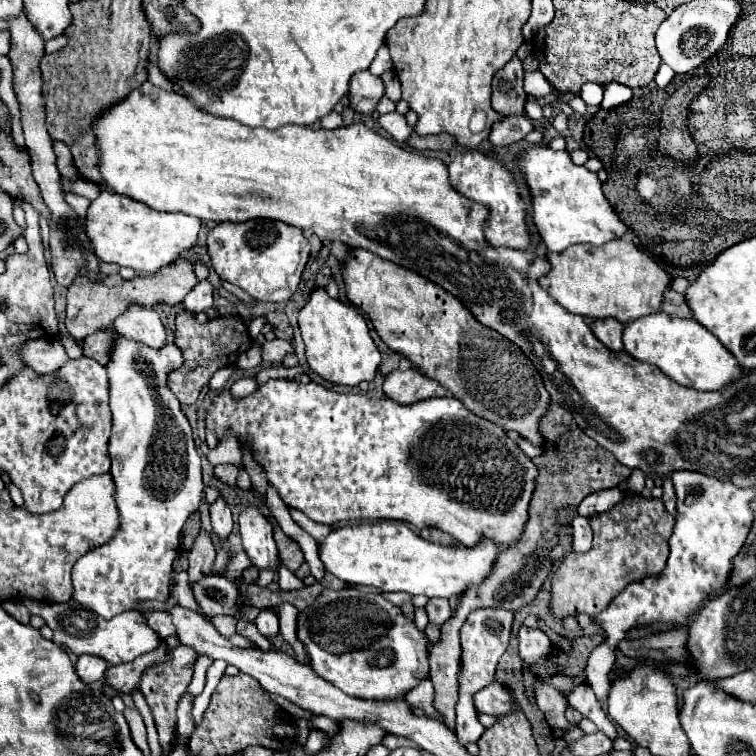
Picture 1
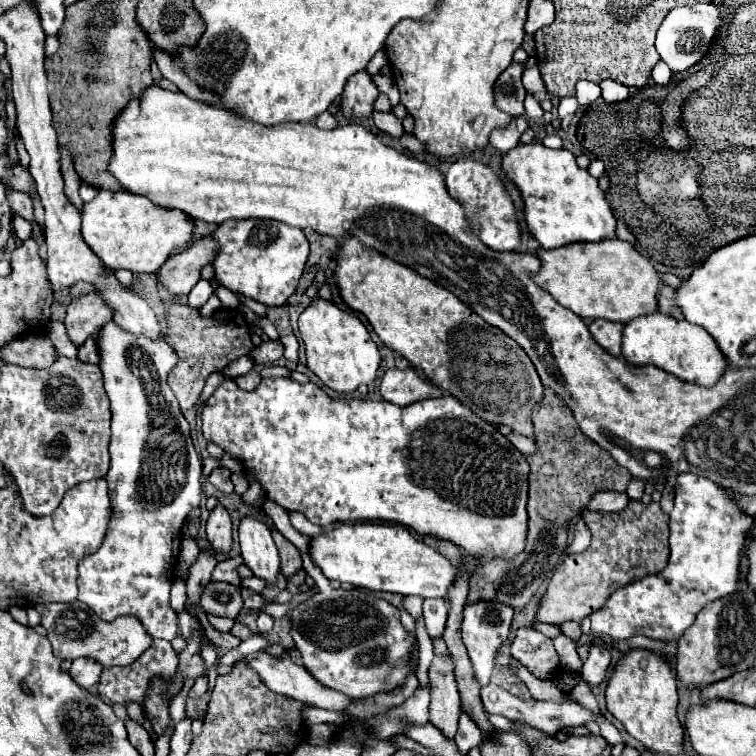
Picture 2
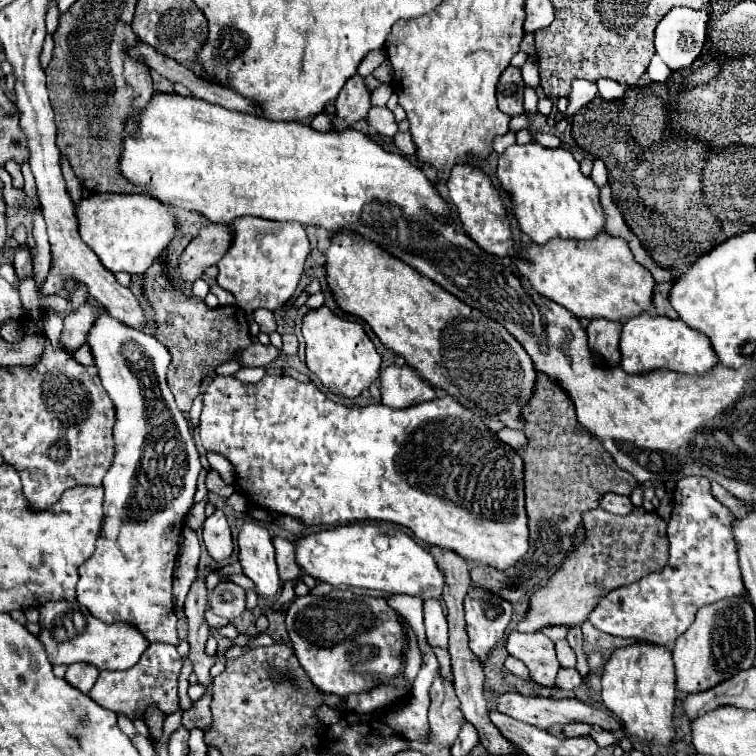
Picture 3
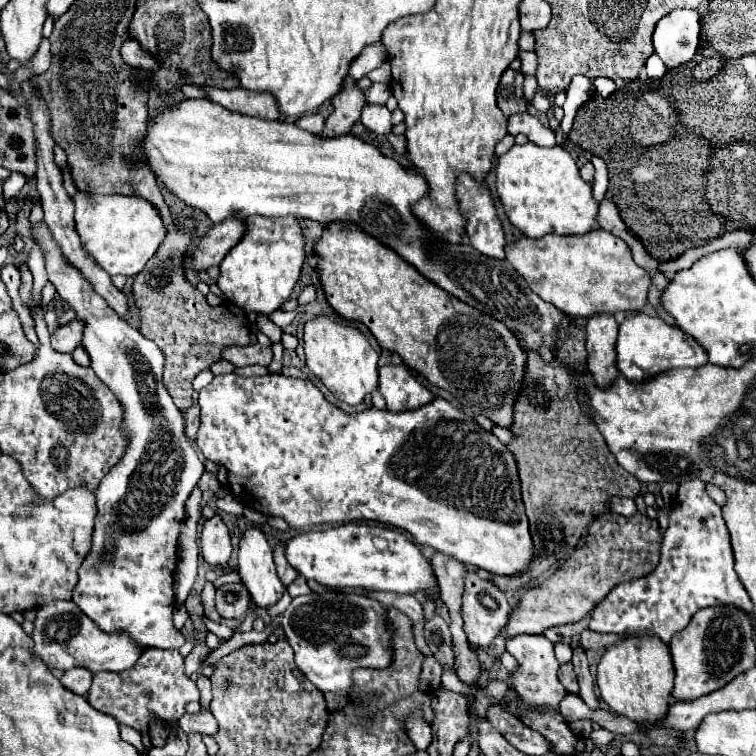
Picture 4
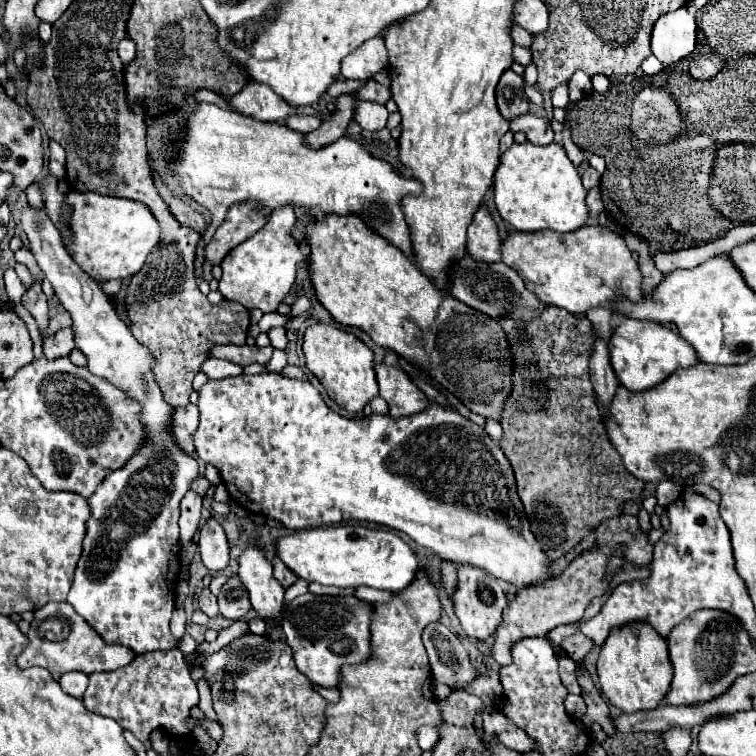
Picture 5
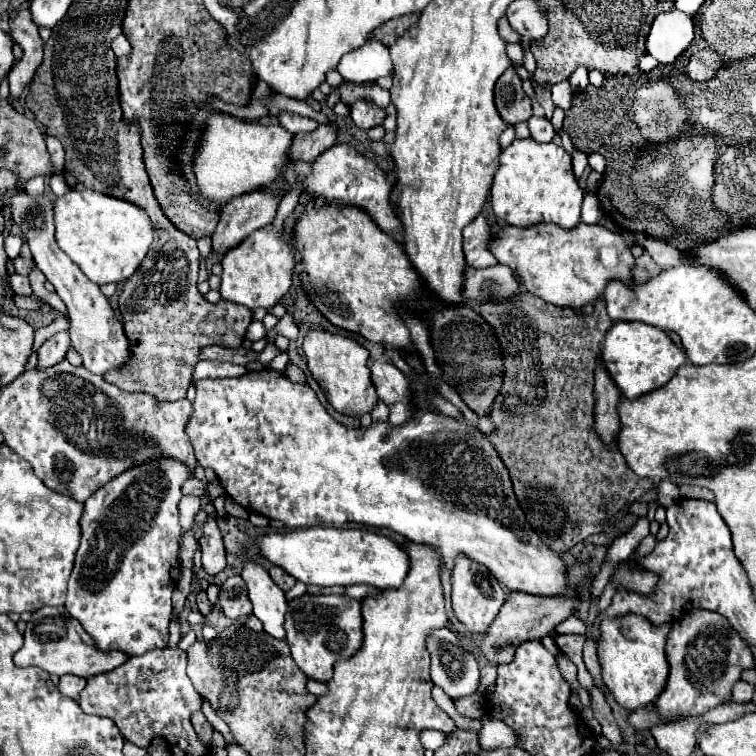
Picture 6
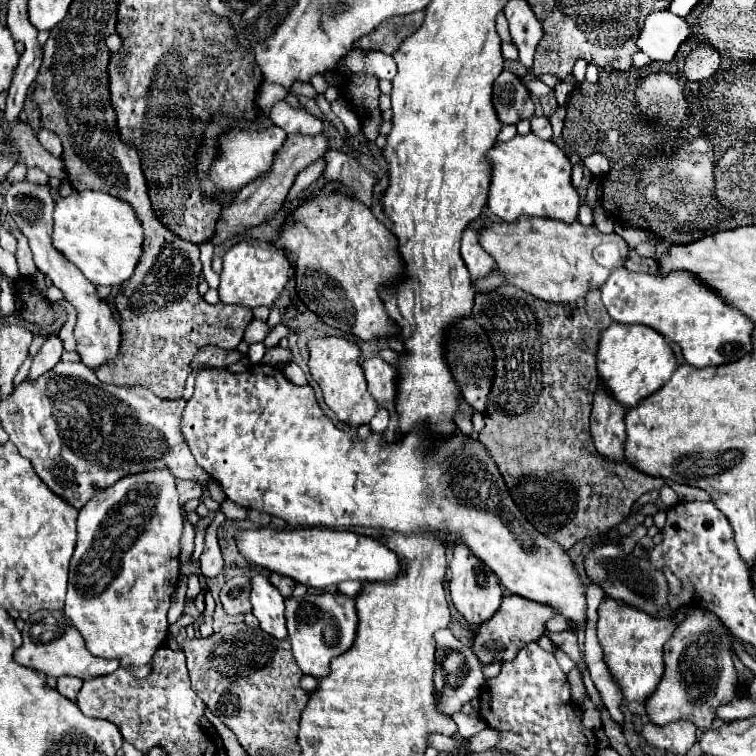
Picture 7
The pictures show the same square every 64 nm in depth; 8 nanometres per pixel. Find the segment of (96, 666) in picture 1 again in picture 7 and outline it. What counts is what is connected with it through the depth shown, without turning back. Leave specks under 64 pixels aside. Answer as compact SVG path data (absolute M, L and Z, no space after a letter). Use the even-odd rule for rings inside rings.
M60 676L60 678L58 678L56 690L58 690L62 696L70 698L70 700L76 698L76 694L80 692L80 688L82 688L82 680L80 680L80 678L74 678L74 676Z

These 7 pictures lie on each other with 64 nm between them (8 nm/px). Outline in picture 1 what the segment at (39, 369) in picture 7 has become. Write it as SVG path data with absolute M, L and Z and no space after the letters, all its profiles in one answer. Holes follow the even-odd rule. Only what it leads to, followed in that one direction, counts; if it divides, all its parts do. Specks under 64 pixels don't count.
M78 220L60 221L60 232L64 240L75 239L77 244L85 253L88 275L77 277L68 286L68 308L66 308L66 328L74 336L76 342L82 342L88 334L100 330L100 328L112 328L116 316L126 312L130 306L148 306L154 308L156 304L180 304L184 296L198 284L198 278L192 270L192 262L188 260L176 260L174 264L162 268L154 276L136 276L132 282L120 278L120 274L112 274L100 280L100 270L98 268L99 259L94 254L92 246L88 244L88 237L84 226Z

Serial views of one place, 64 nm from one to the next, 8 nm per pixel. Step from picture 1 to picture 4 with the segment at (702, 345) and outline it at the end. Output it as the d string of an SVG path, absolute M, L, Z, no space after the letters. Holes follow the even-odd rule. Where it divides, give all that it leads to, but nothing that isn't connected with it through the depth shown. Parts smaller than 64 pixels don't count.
M646 312L632 314L620 324L616 352L618 370L634 384L646 382L670 368L700 368L708 364L708 352L704 352L704 348L700 348L696 340L692 340L686 332L680 332L680 328L670 326L662 318L650 316Z

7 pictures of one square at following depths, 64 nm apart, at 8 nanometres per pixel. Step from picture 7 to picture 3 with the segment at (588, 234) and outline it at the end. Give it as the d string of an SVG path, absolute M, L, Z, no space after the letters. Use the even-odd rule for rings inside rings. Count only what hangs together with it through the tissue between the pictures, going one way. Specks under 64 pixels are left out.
M606 232L594 240L550 240L544 246L530 242L514 256L514 262L536 292L558 302L578 318L630 320L652 306L656 280L650 270L634 260L626 240Z

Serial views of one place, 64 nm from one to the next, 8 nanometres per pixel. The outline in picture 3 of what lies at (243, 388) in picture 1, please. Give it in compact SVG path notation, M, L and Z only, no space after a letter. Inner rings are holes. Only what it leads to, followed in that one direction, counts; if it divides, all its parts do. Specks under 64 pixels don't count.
M242 368L242 370L236 374L236 378L238 378L240 382L244 382L244 384L256 384L256 382L260 382L260 380L264 378L264 374L266 374L264 368Z

